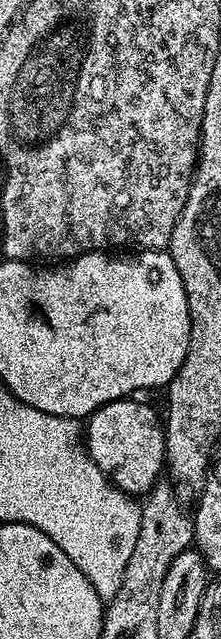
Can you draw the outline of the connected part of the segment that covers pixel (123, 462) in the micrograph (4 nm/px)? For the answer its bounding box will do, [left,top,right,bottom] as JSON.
[85,400,167,496]

